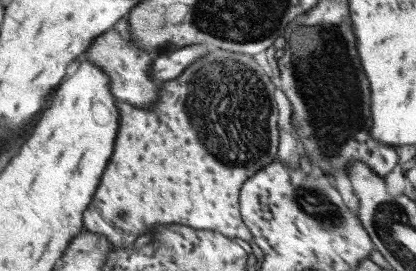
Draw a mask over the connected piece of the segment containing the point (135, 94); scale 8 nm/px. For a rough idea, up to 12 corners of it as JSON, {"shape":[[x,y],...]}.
{"shape":[[113,28],[83,55],[105,73],[114,99],[147,110],[160,82],[154,54]]}

